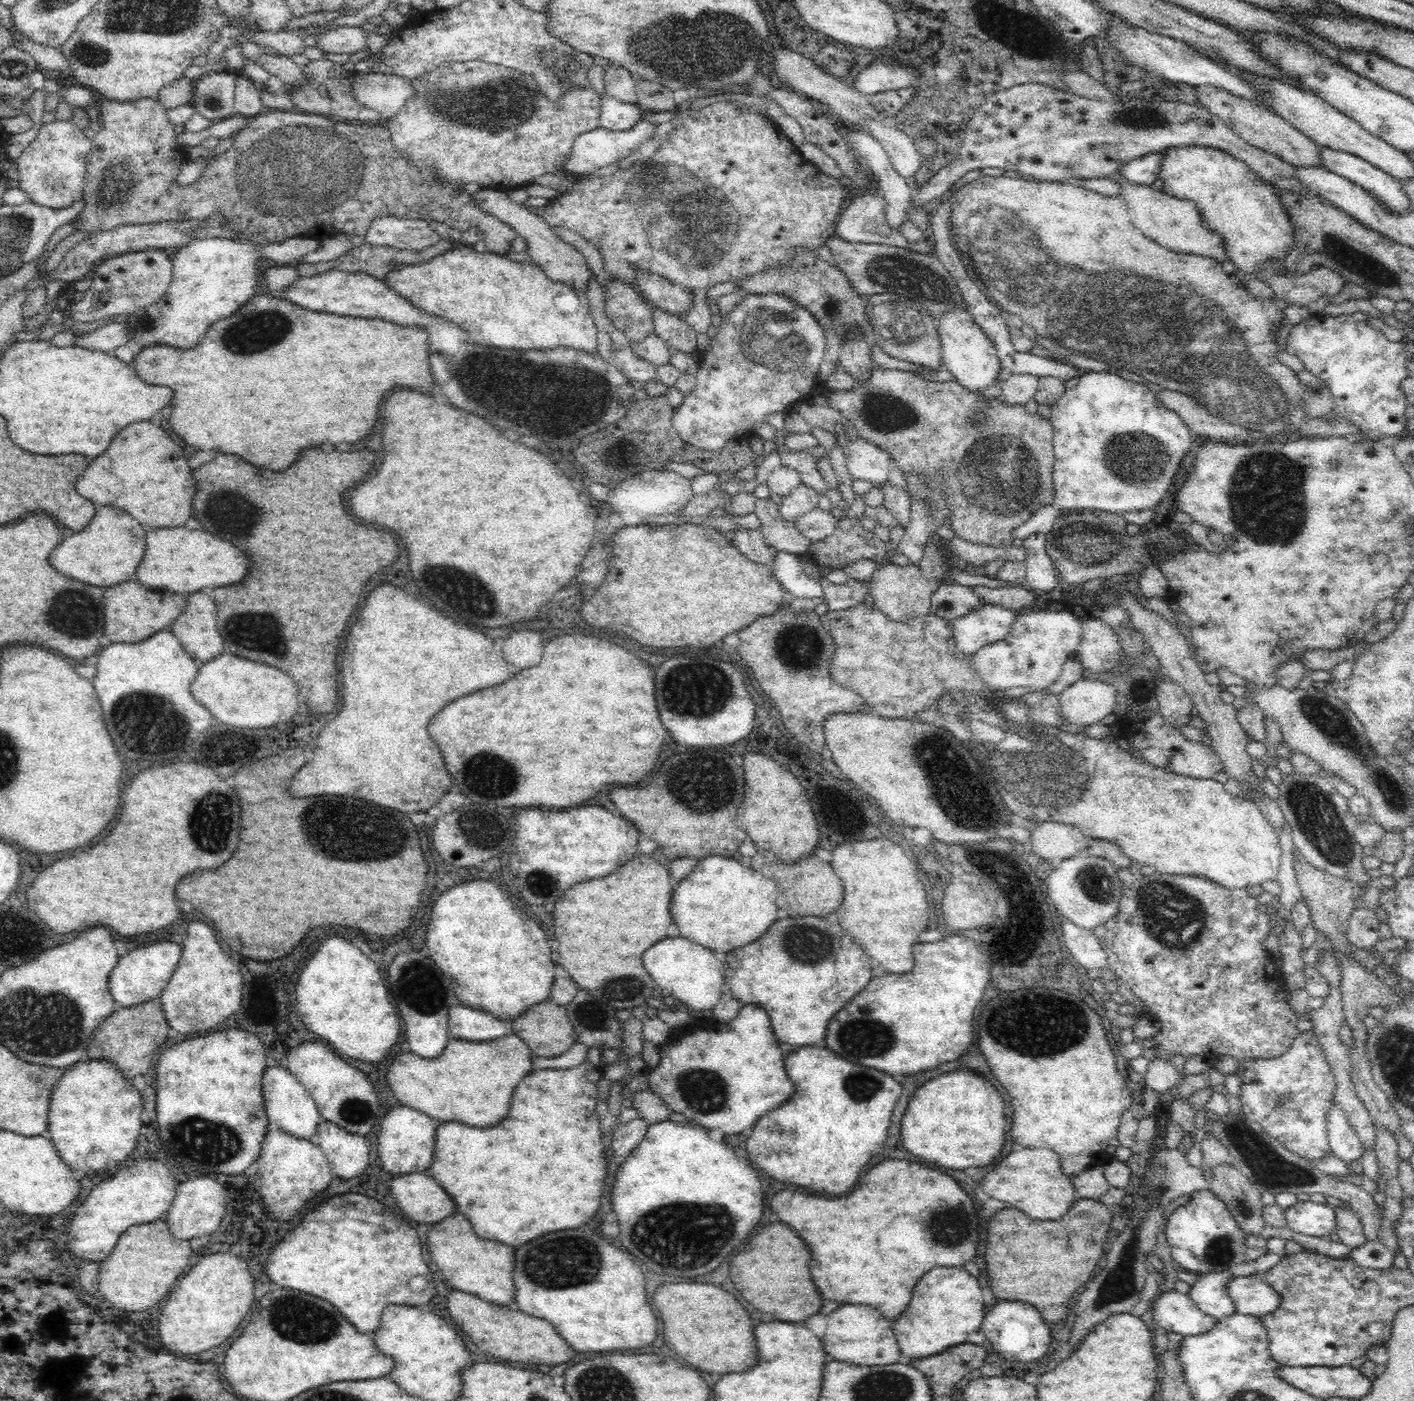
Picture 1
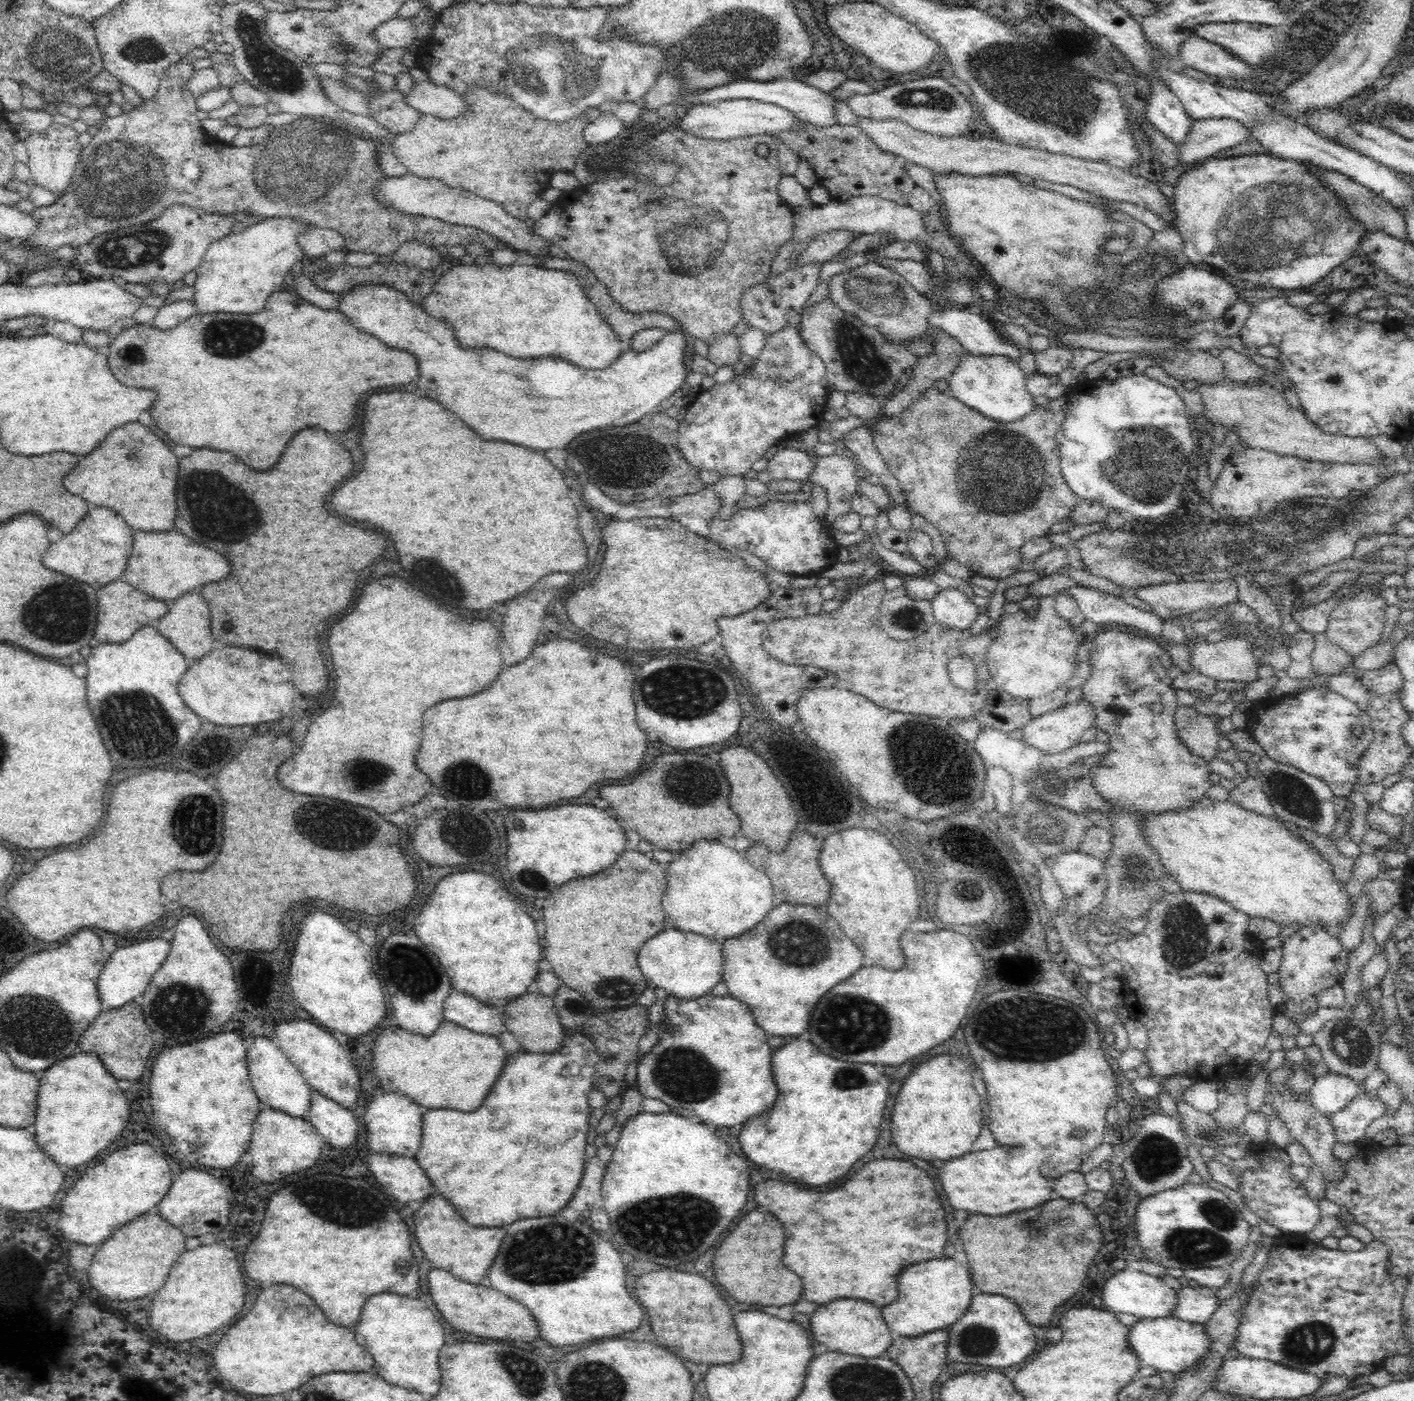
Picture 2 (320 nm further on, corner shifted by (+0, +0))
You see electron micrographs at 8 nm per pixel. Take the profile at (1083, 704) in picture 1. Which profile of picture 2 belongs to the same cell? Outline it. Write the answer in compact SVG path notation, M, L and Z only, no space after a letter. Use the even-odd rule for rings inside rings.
M1079 701L1073 704L1068 704L1065 707L1045 712L1036 718L1031 718L1026 726L1021 728L1022 743L1034 747L1042 754L1055 754L1072 748L1080 742L1080 738L1084 731L1094 722L1094 711L1092 711L1092 703L1088 701Z

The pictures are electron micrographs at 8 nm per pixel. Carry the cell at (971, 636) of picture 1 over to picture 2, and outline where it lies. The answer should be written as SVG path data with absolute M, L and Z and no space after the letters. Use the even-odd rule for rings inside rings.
M957 588L938 590L930 600L935 622L946 628L969 628L983 611L972 599Z

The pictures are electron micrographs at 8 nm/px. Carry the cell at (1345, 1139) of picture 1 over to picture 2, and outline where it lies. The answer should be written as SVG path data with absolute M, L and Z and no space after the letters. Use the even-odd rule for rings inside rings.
M1331 1071L1315 1078L1309 1092L1314 1108L1327 1117L1336 1110L1342 1110L1361 1091L1359 1083L1353 1080L1350 1076Z

